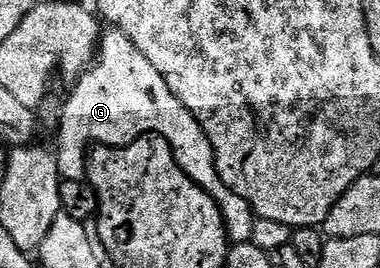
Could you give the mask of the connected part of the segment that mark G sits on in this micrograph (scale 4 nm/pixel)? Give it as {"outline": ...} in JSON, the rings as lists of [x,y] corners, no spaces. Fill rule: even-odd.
{"outline":[[[110,29],[101,36],[97,45],[97,52],[92,62],[80,75],[78,75],[74,88],[70,91],[70,96],[66,99],[66,104],[62,107],[62,120],[58,123],[58,174],[63,180],[82,181],[86,179],[86,161],[84,156],[87,154],[90,141],[103,139],[109,143],[122,143],[128,133],[134,136],[134,131],[145,128],[152,130],[159,138],[169,143],[173,151],[177,165],[198,187],[202,187],[212,196],[214,203],[221,210],[222,219],[225,221],[227,238],[233,243],[248,243],[252,240],[253,225],[256,216],[243,198],[238,194],[232,193],[222,178],[219,177],[215,169],[214,150],[211,142],[208,141],[202,126],[195,121],[189,111],[183,109],[174,94],[166,88],[166,82],[157,69],[150,64],[148,57],[136,49],[136,45],[123,31]]]}

